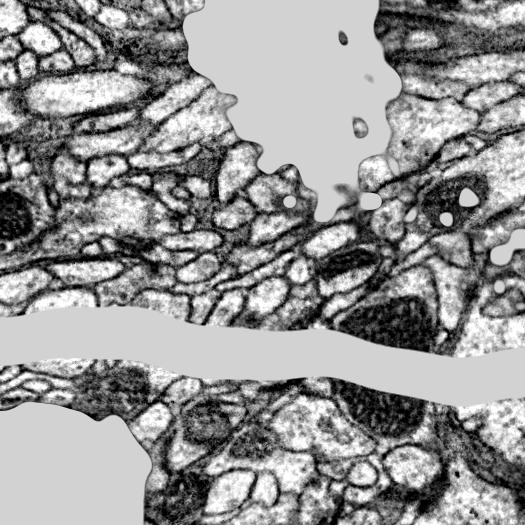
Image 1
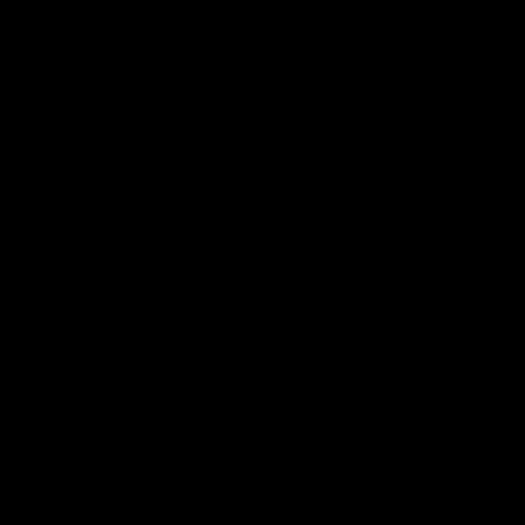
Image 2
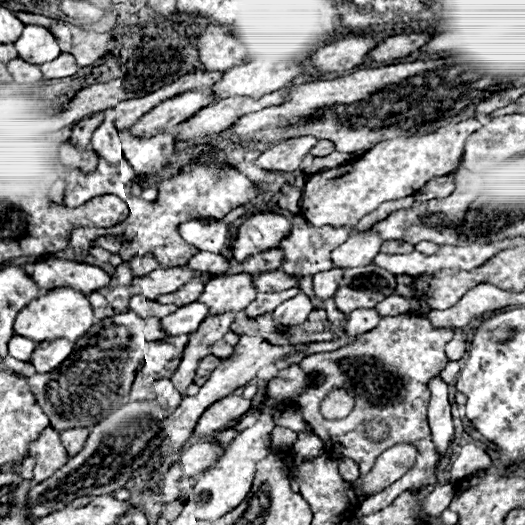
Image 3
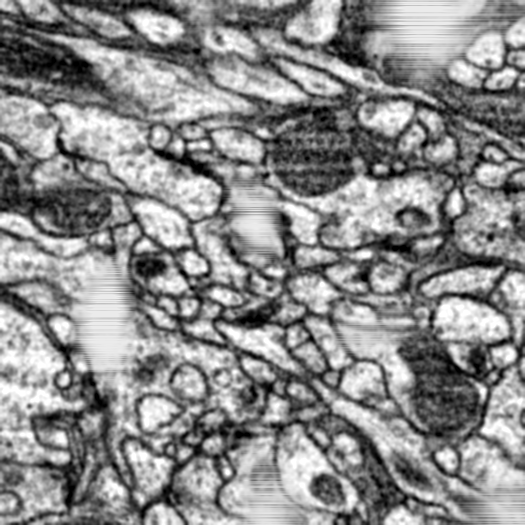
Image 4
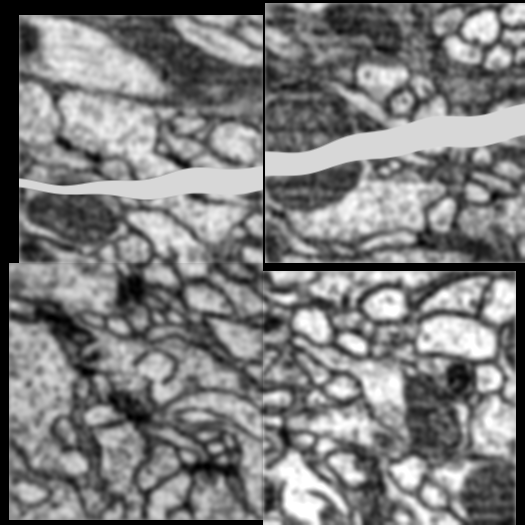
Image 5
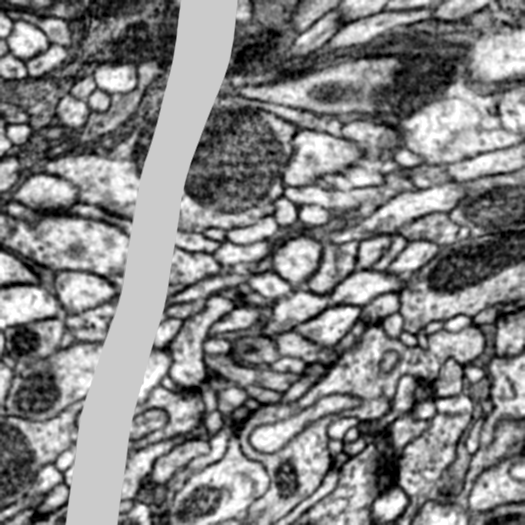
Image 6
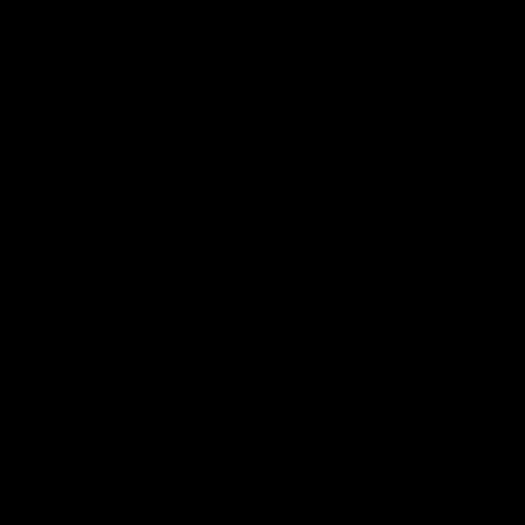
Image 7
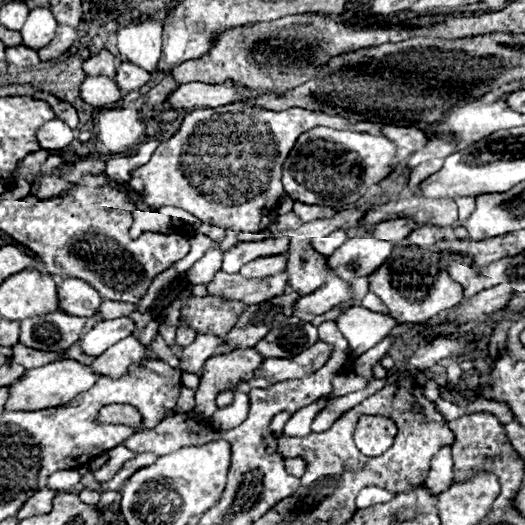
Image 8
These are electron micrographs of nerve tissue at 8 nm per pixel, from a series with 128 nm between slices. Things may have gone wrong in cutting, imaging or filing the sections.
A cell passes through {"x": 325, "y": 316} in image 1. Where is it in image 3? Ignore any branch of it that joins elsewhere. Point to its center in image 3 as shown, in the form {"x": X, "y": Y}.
{"x": 360, "y": 321}

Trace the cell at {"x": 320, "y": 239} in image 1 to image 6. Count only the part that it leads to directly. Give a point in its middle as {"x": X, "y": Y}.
{"x": 404, "y": 209}

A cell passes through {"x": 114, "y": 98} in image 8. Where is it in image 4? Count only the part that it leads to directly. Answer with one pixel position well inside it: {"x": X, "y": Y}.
{"x": 444, "y": 150}

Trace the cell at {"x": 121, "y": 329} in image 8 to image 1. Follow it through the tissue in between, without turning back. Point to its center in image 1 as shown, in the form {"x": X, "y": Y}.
{"x": 206, "y": 264}

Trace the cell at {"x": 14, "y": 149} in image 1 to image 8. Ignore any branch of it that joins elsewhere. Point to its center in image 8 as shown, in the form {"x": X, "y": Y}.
{"x": 56, "y": 134}

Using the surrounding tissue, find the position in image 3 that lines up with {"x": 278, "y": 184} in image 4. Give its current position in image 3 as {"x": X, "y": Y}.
{"x": 248, "y": 195}

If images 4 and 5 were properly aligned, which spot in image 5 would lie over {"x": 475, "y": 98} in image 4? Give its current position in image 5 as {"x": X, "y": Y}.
{"x": 467, "y": 80}

